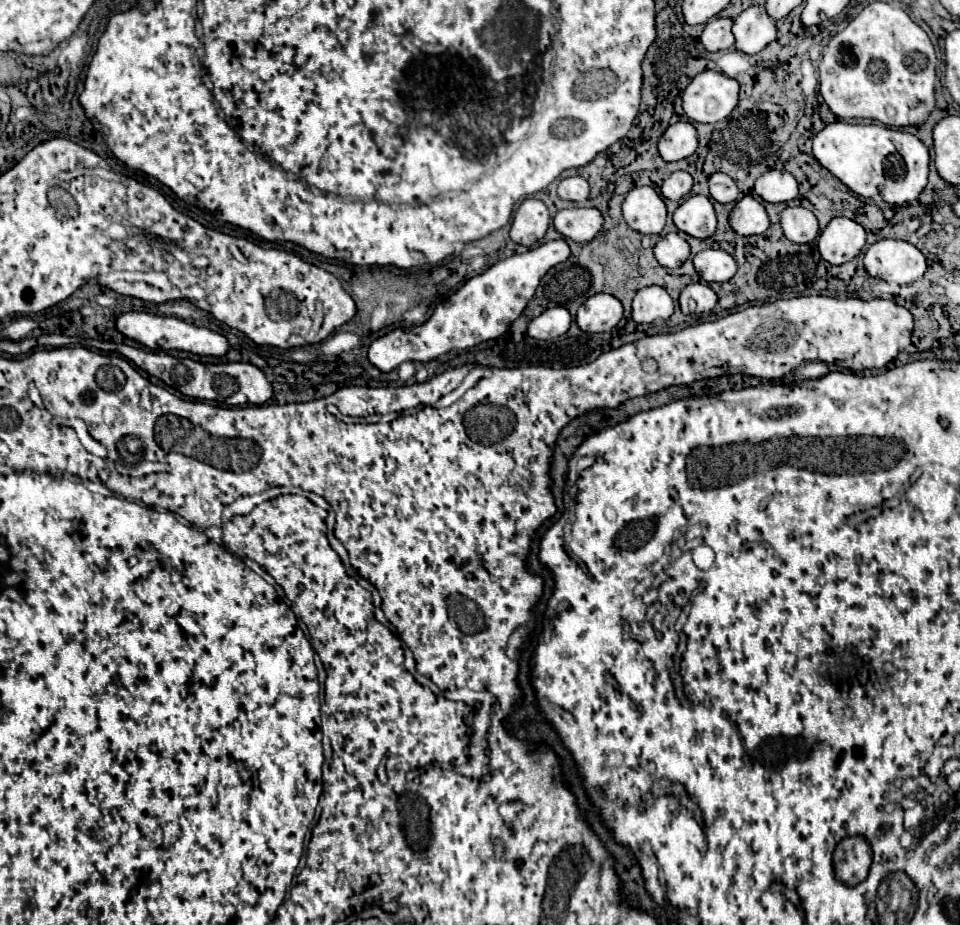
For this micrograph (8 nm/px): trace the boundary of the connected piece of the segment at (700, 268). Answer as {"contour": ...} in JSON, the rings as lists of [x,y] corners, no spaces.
{"contour":[[[706,249],[706,251],[696,253],[694,255],[694,267],[696,267],[698,275],[708,283],[730,281],[736,273],[734,257],[722,249]]]}

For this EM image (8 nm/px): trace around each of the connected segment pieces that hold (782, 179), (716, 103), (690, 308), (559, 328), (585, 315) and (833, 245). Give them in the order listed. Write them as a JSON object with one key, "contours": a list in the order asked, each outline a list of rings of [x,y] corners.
{"contours":[[[[768,171],[758,177],[754,191],[768,203],[786,203],[798,195],[798,183],[788,171]]],[[[718,71],[698,73],[682,93],[682,107],[690,121],[718,123],[738,105],[740,83]]],[[[692,283],[680,293],[680,309],[686,315],[704,315],[714,309],[718,295],[708,283]]],[[[564,307],[546,309],[538,319],[528,325],[528,335],[534,339],[556,339],[570,329],[572,317]]],[[[596,293],[576,313],[576,323],[586,333],[610,331],[622,319],[622,303],[608,293]]],[[[834,217],[818,239],[820,255],[832,265],[852,261],[862,251],[864,245],[866,245],[864,227],[848,217]]]]}

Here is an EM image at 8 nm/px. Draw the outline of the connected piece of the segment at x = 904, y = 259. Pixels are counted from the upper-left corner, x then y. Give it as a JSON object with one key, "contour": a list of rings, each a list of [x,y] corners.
{"contour":[[[882,239],[864,253],[864,269],[888,283],[912,283],[926,273],[926,267],[926,255],[908,241]]]}

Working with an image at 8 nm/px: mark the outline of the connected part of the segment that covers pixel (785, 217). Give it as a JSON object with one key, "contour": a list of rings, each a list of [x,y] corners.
{"contour":[[[786,207],[780,213],[784,237],[792,243],[810,243],[818,235],[818,221],[810,209]]]}

